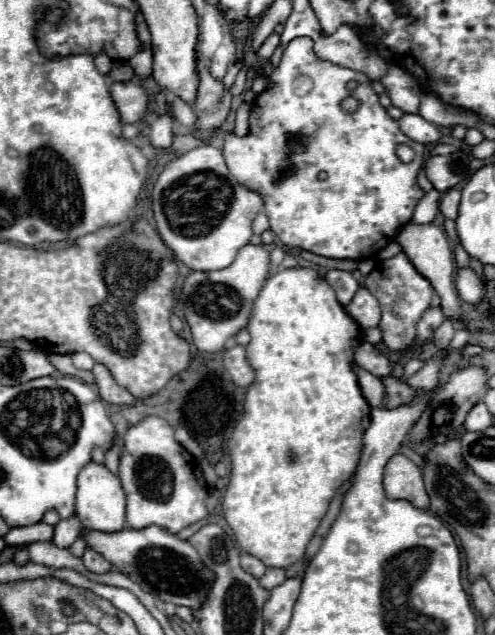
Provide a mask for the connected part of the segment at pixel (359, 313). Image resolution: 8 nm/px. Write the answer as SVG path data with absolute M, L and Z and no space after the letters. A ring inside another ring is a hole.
M360 288L360 290L356 292L356 296L352 298L352 302L346 306L346 312L348 312L362 328L376 328L376 326L380 324L380 318L382 318L378 300L376 300L366 288Z

